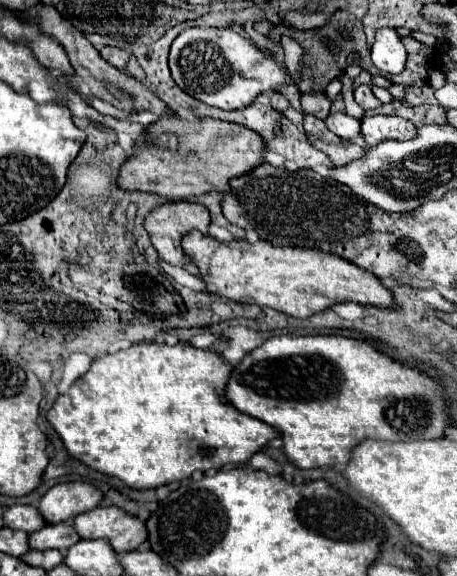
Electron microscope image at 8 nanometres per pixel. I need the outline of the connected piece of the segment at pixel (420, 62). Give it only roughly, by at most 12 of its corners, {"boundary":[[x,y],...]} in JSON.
{"boundary":[[407,36],[407,66],[395,84],[427,86],[439,50]]}

